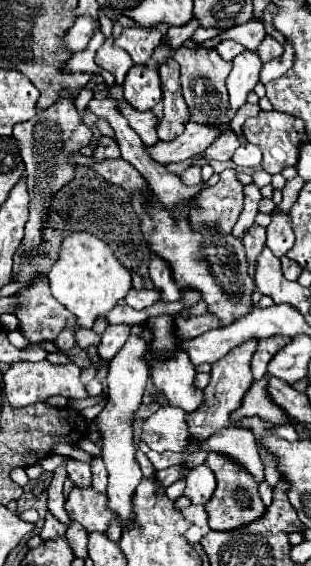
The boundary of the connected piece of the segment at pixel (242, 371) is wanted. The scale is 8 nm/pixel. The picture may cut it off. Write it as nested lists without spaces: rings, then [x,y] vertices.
[[[250,339],[242,345],[238,345],[234,351],[230,351],[226,357],[222,357],[220,361],[216,361],[212,365],[212,379],[208,383],[208,387],[204,389],[204,401],[202,401],[202,409],[194,409],[194,413],[188,413],[188,425],[190,425],[190,431],[194,433],[194,437],[198,439],[206,439],[210,437],[212,433],[220,431],[222,427],[228,427],[228,419],[230,419],[230,413],[234,409],[238,409],[238,405],[242,403],[242,397],[244,393],[248,391],[250,383],[254,381],[252,379],[252,373],[250,373],[250,359],[252,359],[252,353],[256,349],[256,343],[258,339]]]

